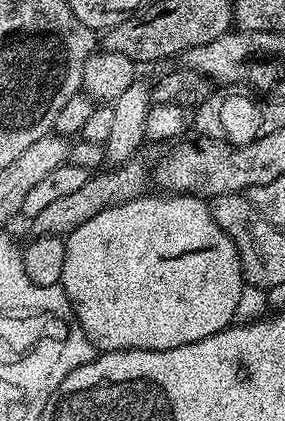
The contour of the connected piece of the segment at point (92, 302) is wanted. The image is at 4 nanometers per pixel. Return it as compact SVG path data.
M145 195L135 197L130 203L122 203L118 207L110 207L106 211L98 211L94 219L86 219L82 227L78 227L66 238L66 264L62 267L60 284L64 286L66 295L72 304L80 329L86 331L93 350L106 353L117 353L123 349L145 349L146 351L170 351L174 347L182 347L190 343L198 343L215 333L229 328L237 320L236 308L246 284L244 272L240 266L240 256L226 231L218 227L214 215L210 215L208 201L203 197L189 197L187 195L160 195L151 197Z

